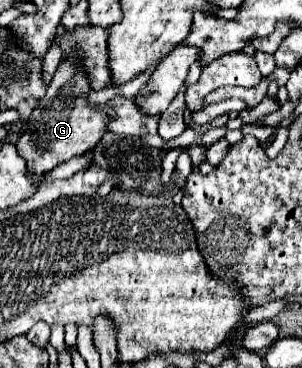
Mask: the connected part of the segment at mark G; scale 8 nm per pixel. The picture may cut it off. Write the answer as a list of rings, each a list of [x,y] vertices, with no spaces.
[[[76,56],[62,60],[46,90],[44,100],[40,100],[38,108],[32,112],[26,130],[16,144],[18,154],[28,164],[26,168],[32,184],[38,186],[42,178],[58,164],[90,152],[106,132],[106,124],[112,118],[112,112],[94,110],[88,102],[90,92],[92,88],[88,84],[88,76],[84,76],[80,60]]]

